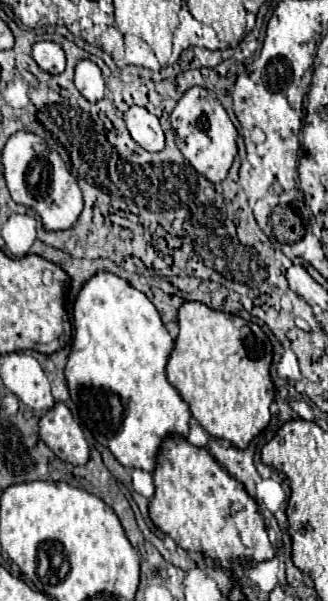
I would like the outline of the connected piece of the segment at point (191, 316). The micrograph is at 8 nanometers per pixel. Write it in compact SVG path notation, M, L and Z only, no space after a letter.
M184 302L178 312L178 338L166 364L168 382L178 390L182 400L190 406L198 424L212 434L232 442L238 448L246 448L248 442L260 434L270 422L270 404L274 400L274 386L270 382L272 346L258 324L248 322L224 310L208 308L200 302Z

